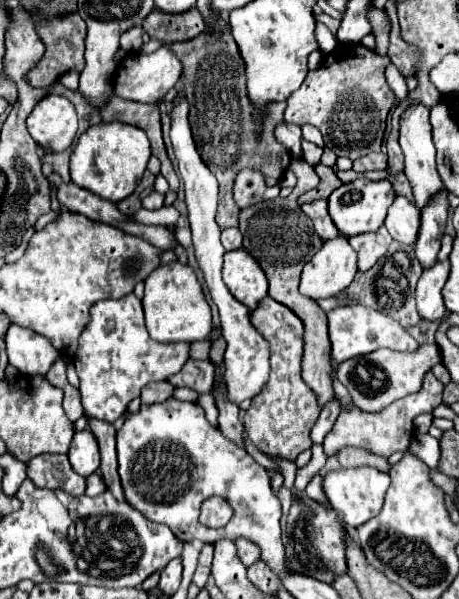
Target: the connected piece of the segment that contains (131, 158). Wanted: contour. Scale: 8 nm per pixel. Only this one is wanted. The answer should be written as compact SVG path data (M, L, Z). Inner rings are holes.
M101 123L89 127L71 153L71 181L101 199L119 203L139 185L151 157L149 139L143 129L127 123Z

